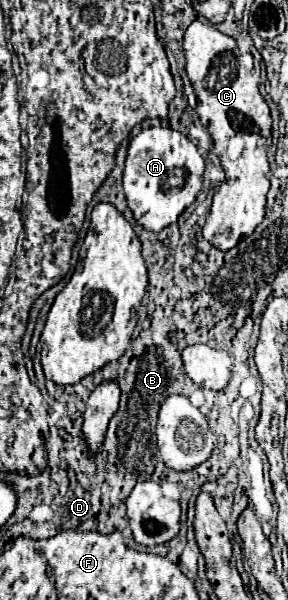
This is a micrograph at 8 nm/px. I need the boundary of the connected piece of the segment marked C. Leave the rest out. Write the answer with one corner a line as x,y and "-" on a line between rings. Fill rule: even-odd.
194,21
184,33
184,55
186,73
198,97
196,113
212,135
214,151
226,173
206,217
204,239
216,249
228,251
242,237
250,237
264,219
266,193
270,189
270,165
266,159
266,151
272,145
270,107
258,91
260,63
250,53
242,53
236,41
216,27

